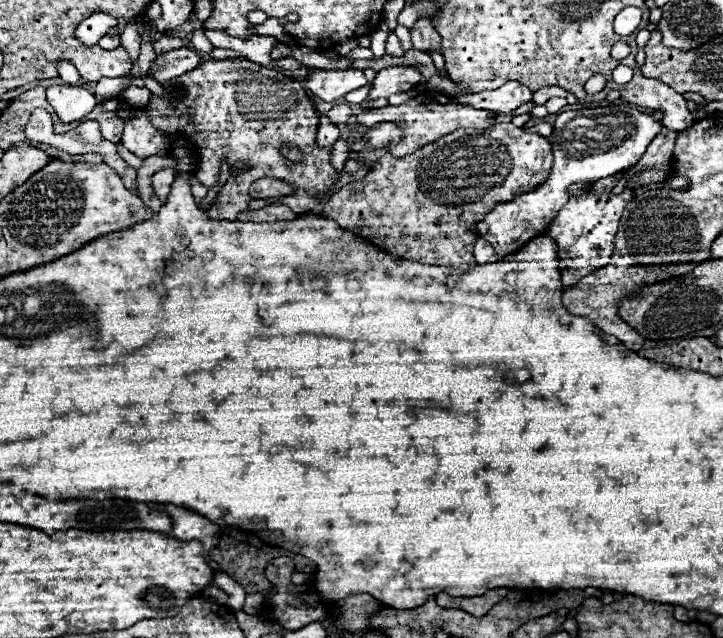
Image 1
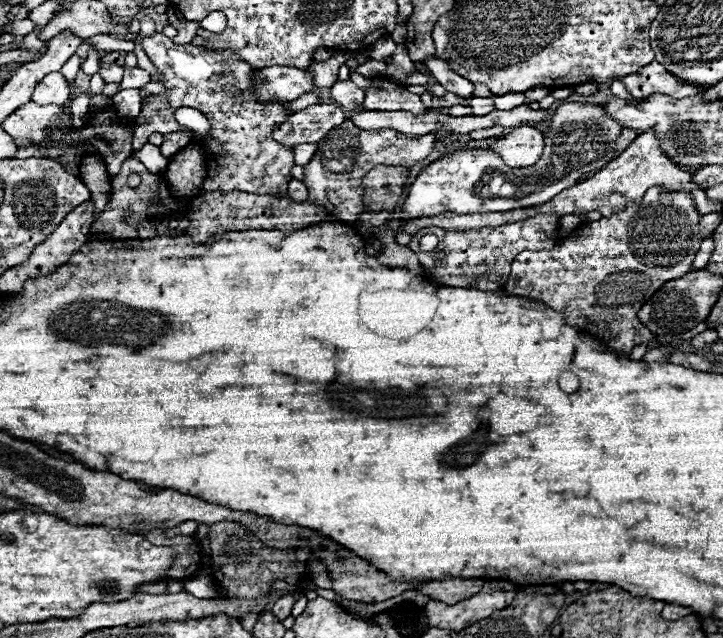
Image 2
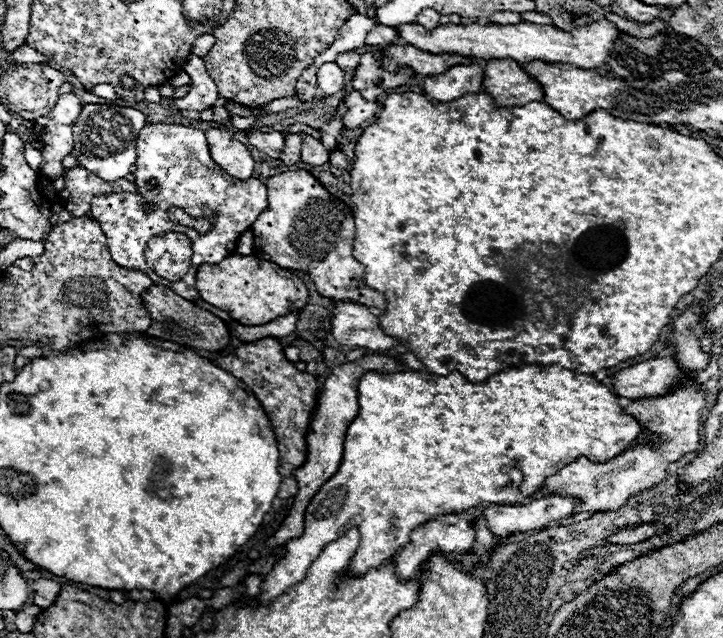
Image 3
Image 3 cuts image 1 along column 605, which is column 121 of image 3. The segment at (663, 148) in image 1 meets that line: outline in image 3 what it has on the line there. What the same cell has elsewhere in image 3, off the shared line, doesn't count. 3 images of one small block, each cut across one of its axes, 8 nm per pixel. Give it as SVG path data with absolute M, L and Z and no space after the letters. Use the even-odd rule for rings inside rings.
M76 166L68 174L64 174L66 186L60 192L62 206L70 210L74 216L84 216L92 204L92 198L100 194L112 194L112 192L136 192L134 182L116 180L112 184L100 180L98 176L92 176L92 172Z

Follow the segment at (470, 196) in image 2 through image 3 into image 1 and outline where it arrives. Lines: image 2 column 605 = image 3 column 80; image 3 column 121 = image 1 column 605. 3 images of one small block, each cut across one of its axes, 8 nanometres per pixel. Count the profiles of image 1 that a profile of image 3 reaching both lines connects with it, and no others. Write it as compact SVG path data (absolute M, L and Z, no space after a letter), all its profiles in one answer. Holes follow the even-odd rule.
M624 104L560 112L554 122L552 136L548 138L554 154L554 166L550 170L548 180L534 188L532 192L496 204L490 212L484 214L482 220L476 222L478 234L484 236L494 246L496 260L504 260L504 256L520 250L534 236L546 230L546 226L554 220L558 210L570 200L568 188L572 184L598 182L602 178L614 176L630 168L642 158L642 154L646 152L654 136L660 132L660 128L662 122L656 122L650 114L642 114ZM576 132L580 140L576 140Z

